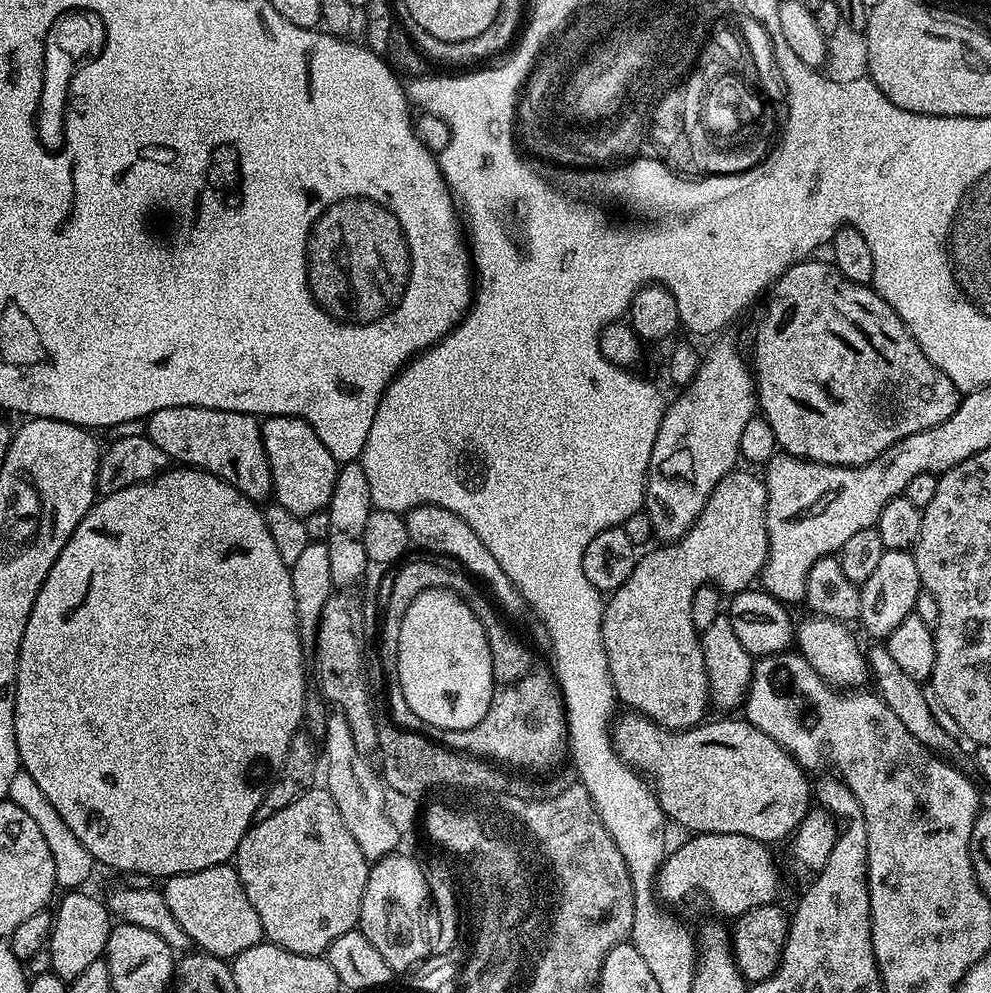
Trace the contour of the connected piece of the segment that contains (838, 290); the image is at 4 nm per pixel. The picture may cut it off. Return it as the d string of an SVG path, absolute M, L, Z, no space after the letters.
M816 259L801 260L799 264L787 268L767 293L768 305L765 306L764 313L756 324L756 333L752 336L752 356L750 352L750 367L756 378L758 408L768 421L770 430L774 430L777 445L787 455L796 456L799 460L813 460L819 464L860 468L878 458L878 454L882 454L887 448L893 448L902 438L946 422L946 418L950 418L960 405L962 394L954 386L954 382L950 382L950 378L946 378L946 374L942 374L942 370L934 367L930 358L922 354L918 342L914 342L914 338L909 334L904 320L884 301L883 295L876 293L875 296L869 285L850 282L837 270L835 264L823 264Z

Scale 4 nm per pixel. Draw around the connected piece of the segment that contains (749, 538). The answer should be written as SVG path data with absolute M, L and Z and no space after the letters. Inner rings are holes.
M733 470L730 474L726 474L726 478L722 478L722 482L718 482L718 486L714 486L714 490L710 494L710 498L706 502L702 514L694 522L694 526L690 526L690 530L684 537L680 540L661 543L659 546L656 546L660 548L653 547L651 550L648 550L653 550L653 552L648 552L645 556L643 553L643 555L637 559L634 570L630 574L630 578L626 578L626 582L622 582L622 586L607 597L604 605L602 638L604 639L604 649L606 650L606 658L608 659L610 678L612 679L612 685L616 691L619 703L627 706L633 712L640 712L643 716L649 716L653 722L669 730L683 730L685 728L696 727L697 724L705 719L704 711L710 708L706 662L704 661L704 651L700 645L701 633L696 631L694 622L690 618L690 606L694 602L694 594L705 586L715 586L724 594L735 594L745 591L745 589L751 585L748 583L752 580L752 576L748 572L756 572L756 574L763 573L764 564L768 560L768 531L766 530L768 486L761 477L759 480L754 473L740 471L741 470Z

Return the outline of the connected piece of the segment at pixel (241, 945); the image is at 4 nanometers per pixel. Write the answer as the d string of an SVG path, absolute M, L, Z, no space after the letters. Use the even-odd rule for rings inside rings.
M231 863L169 876L163 881L162 891L166 906L178 920L178 926L186 930L189 941L199 951L209 956L231 958L264 940L258 910L250 906L250 898L246 898L246 890L242 890L242 882Z

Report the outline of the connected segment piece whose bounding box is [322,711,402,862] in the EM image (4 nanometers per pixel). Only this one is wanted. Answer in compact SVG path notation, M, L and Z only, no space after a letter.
M333 711L324 721L322 784L328 789L330 798L334 798L334 806L338 806L342 822L346 822L346 830L350 830L354 842L358 842L358 850L362 850L368 861L375 862L393 855L399 849L396 847L402 844L402 837L389 816L389 797L381 773L375 767L372 769L368 760L369 757L354 746L350 722L346 722L340 712Z

